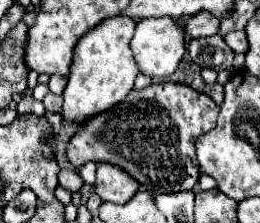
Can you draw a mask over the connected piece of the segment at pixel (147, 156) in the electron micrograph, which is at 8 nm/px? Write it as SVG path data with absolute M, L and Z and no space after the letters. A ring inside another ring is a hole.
M153 83L141 91L133 89L119 105L83 121L83 125L79 125L77 133L67 143L67 159L77 169L83 167L87 161L117 165L141 185L141 191L147 191L151 195L187 191L193 189L199 179L195 139L215 127L217 115L219 105L205 93L199 93L181 83Z

